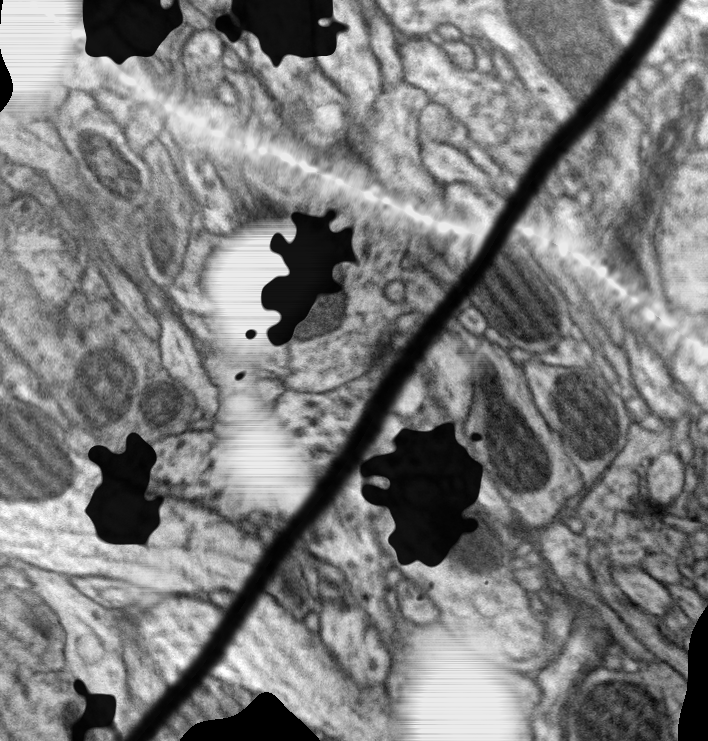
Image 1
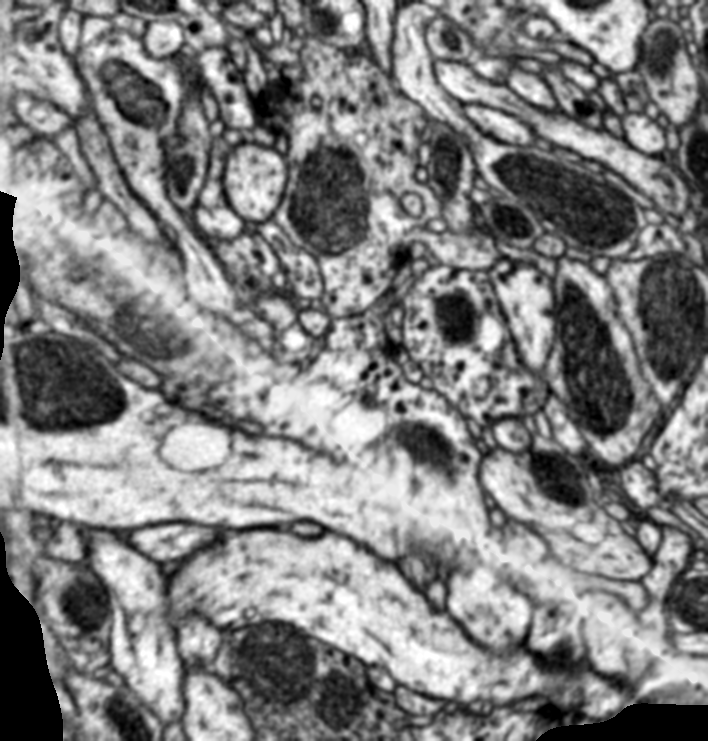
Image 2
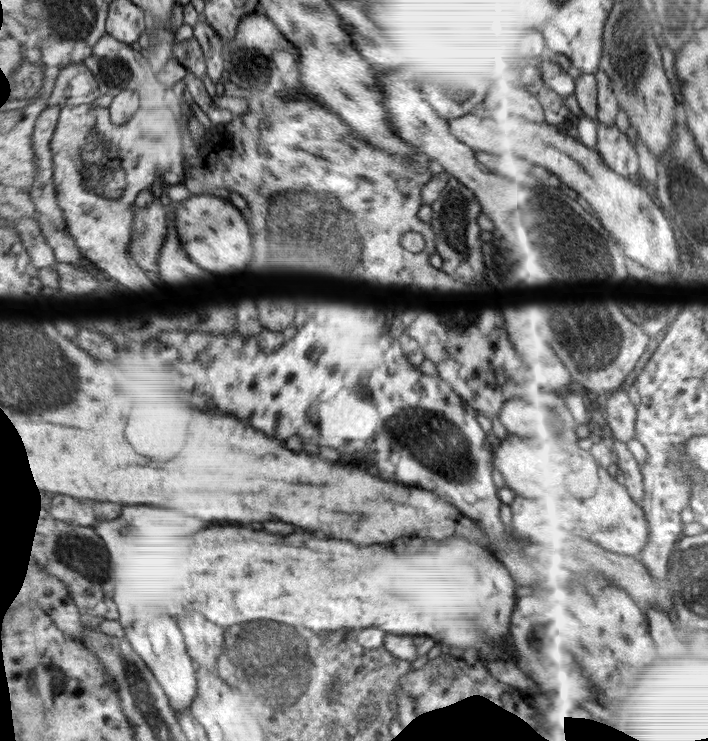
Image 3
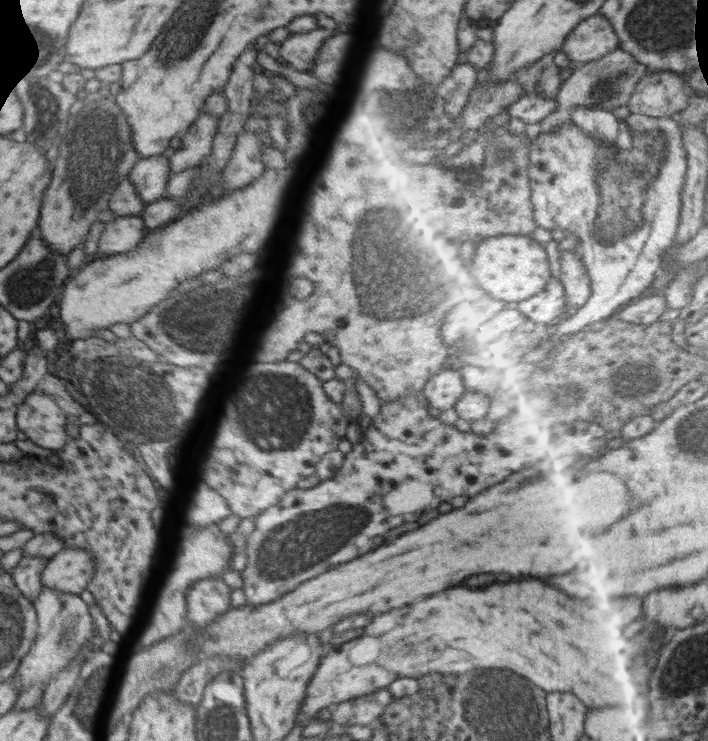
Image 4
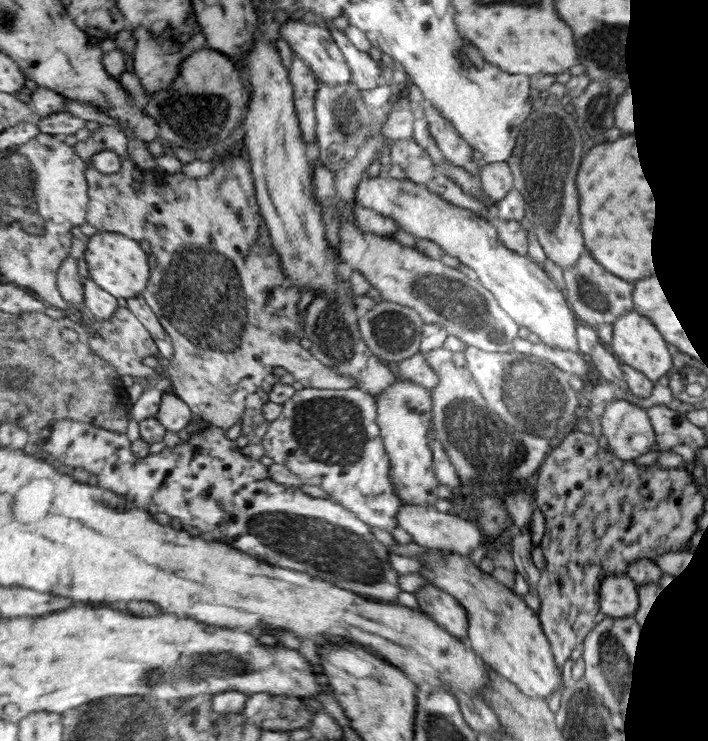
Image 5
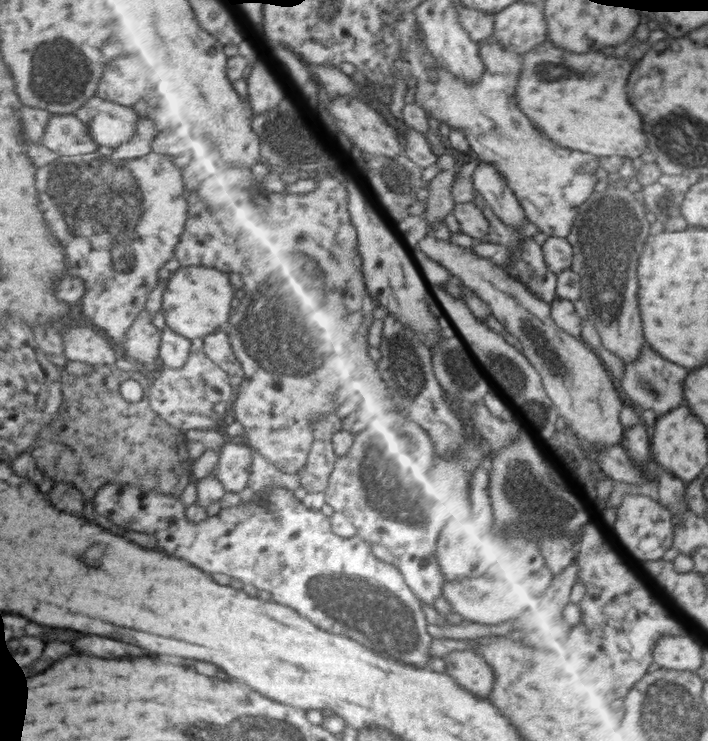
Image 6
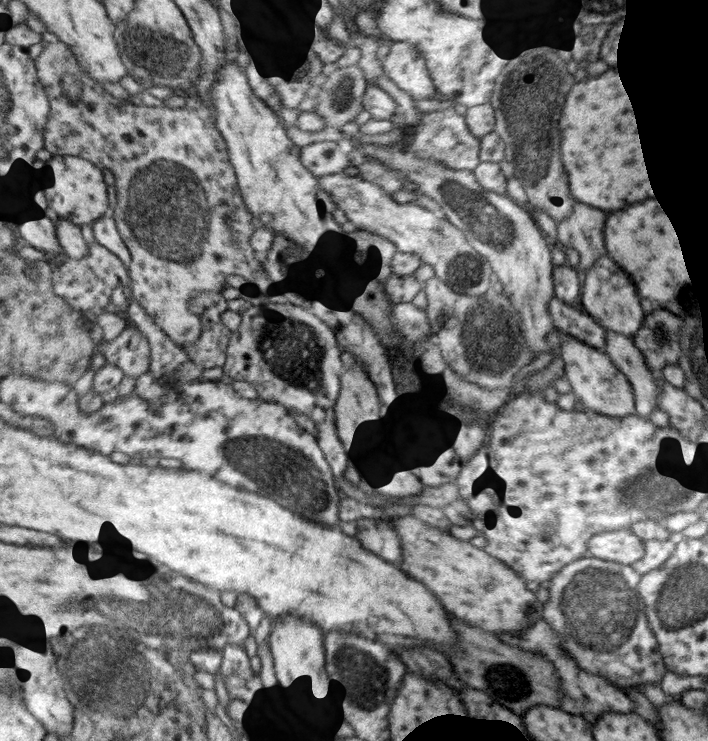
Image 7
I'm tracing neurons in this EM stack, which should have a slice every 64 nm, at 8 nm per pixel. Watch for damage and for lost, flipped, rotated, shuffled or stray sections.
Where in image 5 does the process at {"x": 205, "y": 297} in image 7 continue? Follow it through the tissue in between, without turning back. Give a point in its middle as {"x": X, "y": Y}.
{"x": 255, "y": 424}

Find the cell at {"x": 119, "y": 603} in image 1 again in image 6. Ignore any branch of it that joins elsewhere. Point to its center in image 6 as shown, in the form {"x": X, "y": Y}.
{"x": 95, "y": 646}

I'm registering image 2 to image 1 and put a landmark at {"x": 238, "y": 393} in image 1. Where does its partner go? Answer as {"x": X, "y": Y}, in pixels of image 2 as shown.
{"x": 289, "y": 328}

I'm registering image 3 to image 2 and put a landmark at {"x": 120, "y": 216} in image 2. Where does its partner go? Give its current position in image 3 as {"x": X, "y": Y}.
{"x": 82, "y": 281}

